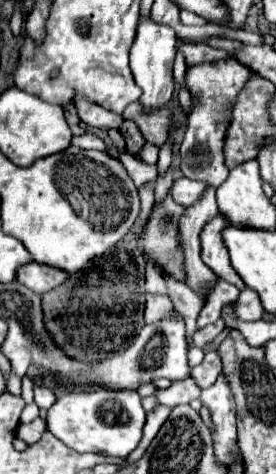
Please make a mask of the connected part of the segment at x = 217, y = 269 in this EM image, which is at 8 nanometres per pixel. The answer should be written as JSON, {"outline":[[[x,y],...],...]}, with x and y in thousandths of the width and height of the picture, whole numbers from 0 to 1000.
{"outline":[[[786,451],[764,468],[750,468],[728,494],[728,544],[786,582],[844,595],[866,612],[888,612],[895,603],[837,561],[822,519],[808,519],[808,494],[801,494],[808,477],[830,477],[830,468],[801,451]]]}

